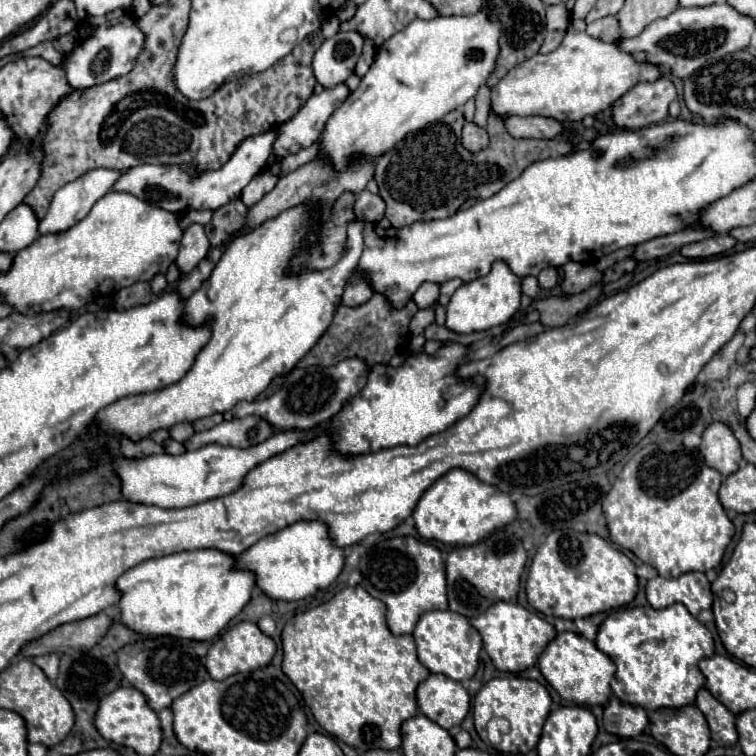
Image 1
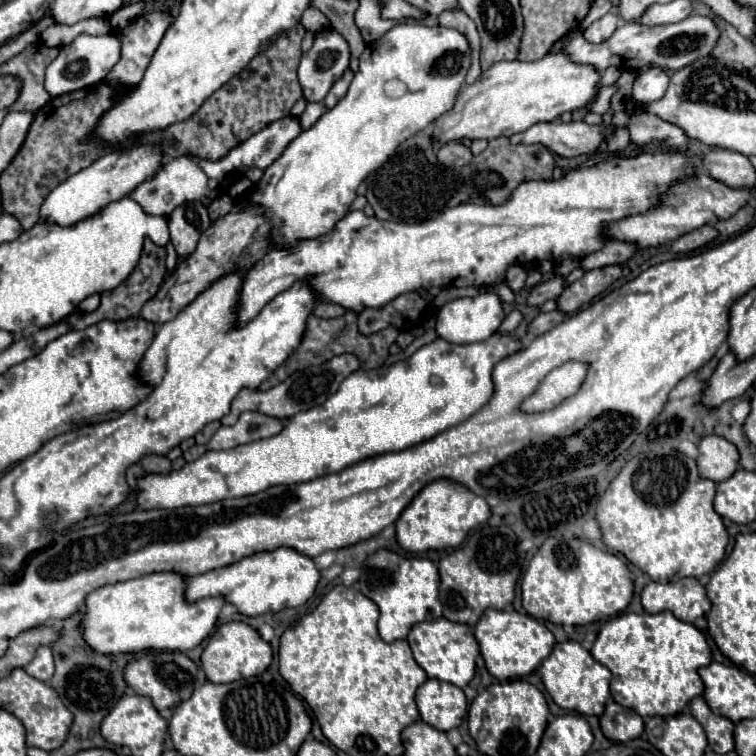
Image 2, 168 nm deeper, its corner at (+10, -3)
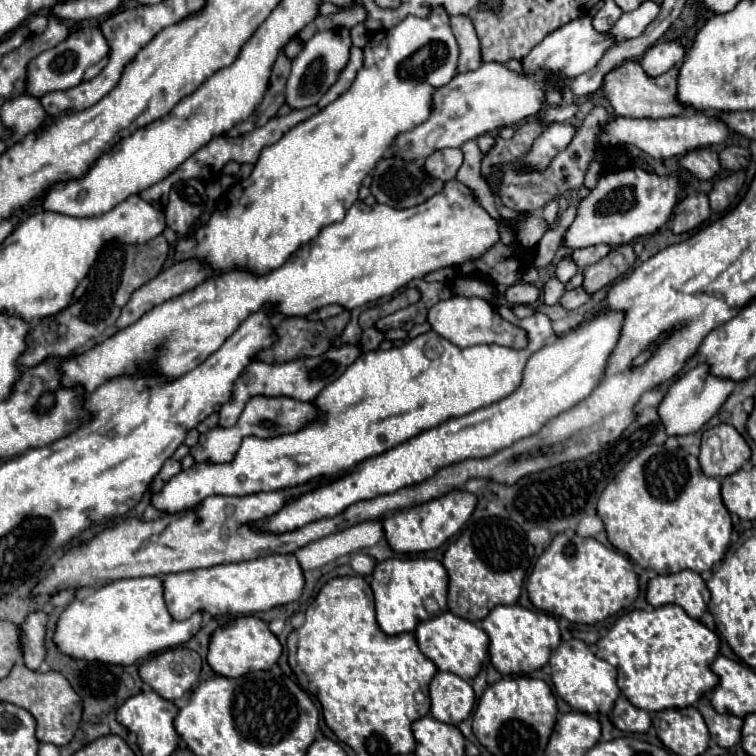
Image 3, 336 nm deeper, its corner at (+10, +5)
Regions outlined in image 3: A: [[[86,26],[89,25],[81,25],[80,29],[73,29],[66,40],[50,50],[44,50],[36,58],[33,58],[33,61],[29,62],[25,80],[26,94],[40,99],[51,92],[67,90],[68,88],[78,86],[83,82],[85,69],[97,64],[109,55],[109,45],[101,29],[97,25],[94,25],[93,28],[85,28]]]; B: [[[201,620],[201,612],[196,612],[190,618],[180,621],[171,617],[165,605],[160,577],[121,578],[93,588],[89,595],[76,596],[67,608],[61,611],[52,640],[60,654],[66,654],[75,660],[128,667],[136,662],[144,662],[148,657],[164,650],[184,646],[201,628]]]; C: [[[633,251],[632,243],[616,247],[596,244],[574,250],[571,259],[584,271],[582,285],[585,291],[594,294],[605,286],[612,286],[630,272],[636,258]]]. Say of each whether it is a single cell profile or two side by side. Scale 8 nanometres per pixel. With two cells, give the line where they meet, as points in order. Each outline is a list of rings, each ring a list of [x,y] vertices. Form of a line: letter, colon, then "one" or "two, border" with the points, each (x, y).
A: one
B: one
C: two, border (612, 247), (599, 261), (588, 265), (583, 270)

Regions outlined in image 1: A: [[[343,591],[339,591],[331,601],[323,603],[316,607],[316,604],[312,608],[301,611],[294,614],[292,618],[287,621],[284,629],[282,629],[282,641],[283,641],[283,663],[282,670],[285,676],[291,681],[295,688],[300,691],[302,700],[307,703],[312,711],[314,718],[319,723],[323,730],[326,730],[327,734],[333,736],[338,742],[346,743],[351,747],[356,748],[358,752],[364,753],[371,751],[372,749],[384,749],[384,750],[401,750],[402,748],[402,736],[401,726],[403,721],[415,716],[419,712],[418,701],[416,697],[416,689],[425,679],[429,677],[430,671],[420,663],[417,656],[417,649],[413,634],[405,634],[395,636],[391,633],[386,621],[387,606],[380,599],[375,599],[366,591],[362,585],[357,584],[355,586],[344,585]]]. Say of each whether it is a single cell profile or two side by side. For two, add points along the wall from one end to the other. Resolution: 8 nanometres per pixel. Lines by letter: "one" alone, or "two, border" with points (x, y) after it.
A: one

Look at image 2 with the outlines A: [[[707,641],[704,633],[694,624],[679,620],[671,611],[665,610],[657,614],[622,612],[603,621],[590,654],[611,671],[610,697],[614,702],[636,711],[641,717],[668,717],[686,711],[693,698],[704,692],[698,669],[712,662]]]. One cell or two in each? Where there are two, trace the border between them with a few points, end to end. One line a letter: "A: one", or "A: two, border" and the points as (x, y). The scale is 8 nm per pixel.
A: one

